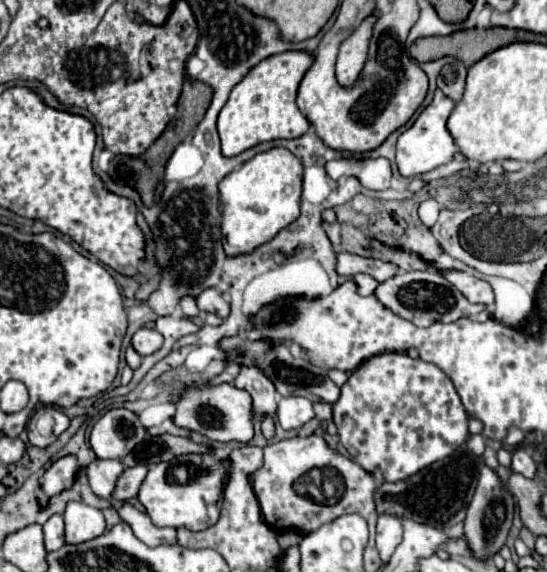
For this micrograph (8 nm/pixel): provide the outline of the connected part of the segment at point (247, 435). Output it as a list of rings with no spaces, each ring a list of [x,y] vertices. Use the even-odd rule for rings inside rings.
[[[223,383],[217,387],[203,385],[197,389],[187,389],[177,399],[175,407],[177,407],[177,413],[173,421],[179,427],[197,431],[211,441],[249,443],[253,439],[253,403],[249,393],[245,393],[245,389],[237,389],[235,385],[229,385],[229,383]]]

